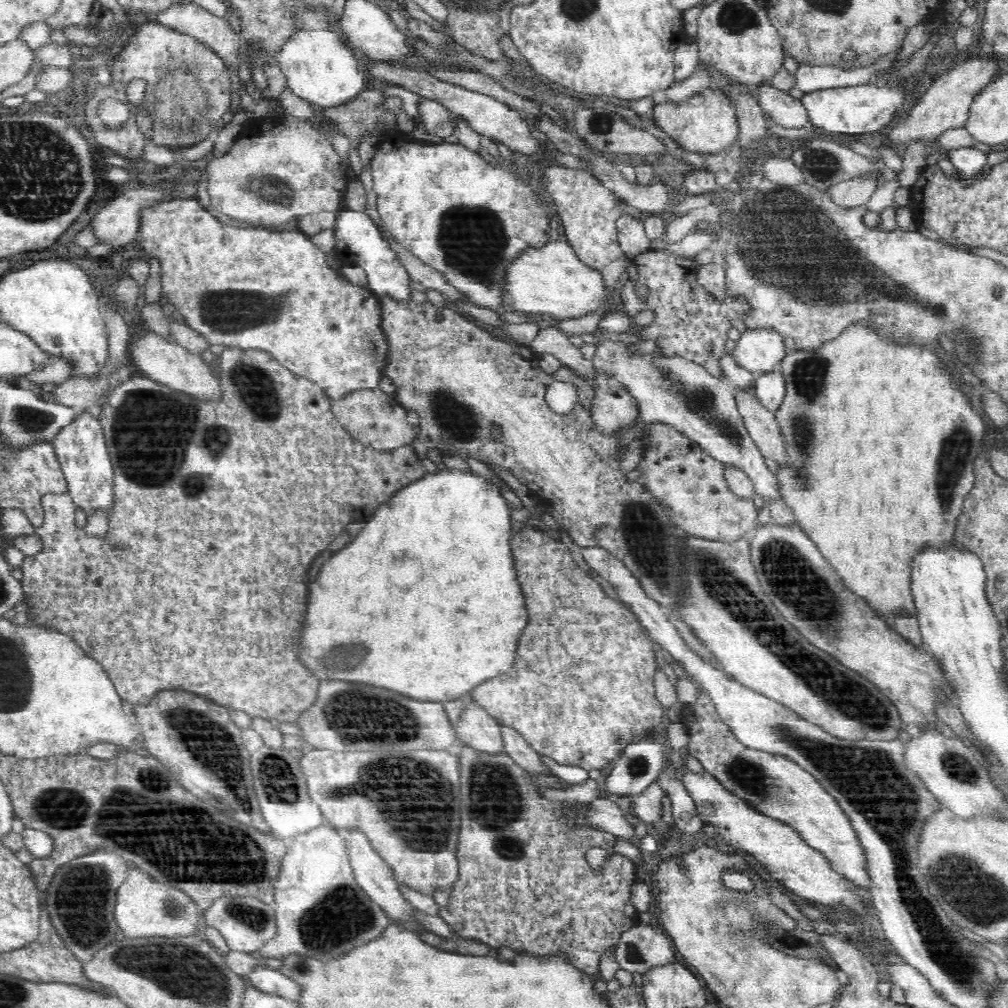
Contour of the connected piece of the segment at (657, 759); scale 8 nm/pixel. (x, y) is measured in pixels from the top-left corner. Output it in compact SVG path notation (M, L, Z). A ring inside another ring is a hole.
M650 738L644 742L634 742L623 750L620 757L612 762L612 771L604 788L612 798L638 797L647 790L658 778L658 771L668 765L666 748L670 747L667 740L663 743Z

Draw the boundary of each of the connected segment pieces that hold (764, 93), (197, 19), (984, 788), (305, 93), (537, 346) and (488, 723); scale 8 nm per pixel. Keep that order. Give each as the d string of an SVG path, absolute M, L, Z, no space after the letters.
M770 82L754 86L754 91L762 110L776 124L784 128L804 128L808 123L808 111L802 99L798 100L788 93L782 93Z
M171 2L156 13L154 22L201 40L218 51L230 66L238 66L238 49L244 45L241 37L232 31L228 21L212 15L197 3Z
M924 729L917 738L908 737L903 744L903 768L926 787L941 806L948 808L955 816L970 818L972 814L994 816L1000 794L987 782L987 774L972 746L966 746L960 739L945 737L936 730Z
M300 10L300 13L304 30L287 40L282 48L278 50L276 56L276 59L280 61L282 72L287 78L287 85L300 98L311 102L311 105L320 111L340 109L345 105L349 105L349 102L352 102L364 90L364 75L358 70L356 61L351 57L349 50L345 48L346 43L344 43L338 30L329 30L325 18L317 16L317 13L311 10L308 10L308 12Z
M557 326L540 328L533 340L533 354L546 353L555 356L564 366L571 368L584 379L589 379L594 374L592 362L584 361L580 348L573 346L566 333Z
M470 702L466 714L460 718L455 727L457 749L475 750L488 756L506 754L505 739L502 738L502 728L483 710Z

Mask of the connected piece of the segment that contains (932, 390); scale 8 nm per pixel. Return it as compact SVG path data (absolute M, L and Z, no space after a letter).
M854 327L849 329L836 341L828 342L816 353L787 353L780 362L778 371L785 382L785 397L781 405L774 411L779 434L784 442L783 461L778 462L778 470L773 473L778 496L789 506L793 520L804 531L804 534L816 544L824 560L836 570L842 578L848 592L858 596L876 618L880 618L890 629L900 618L918 618L918 611L912 594L911 579L914 560L926 550L950 552L955 548L958 518L962 514L963 502L973 487L975 476L973 462L978 458L978 452L984 445L986 429L982 416L972 410L968 399L958 390L956 385L946 377L936 376L938 359L929 347L896 348L878 337L868 333L868 330Z

